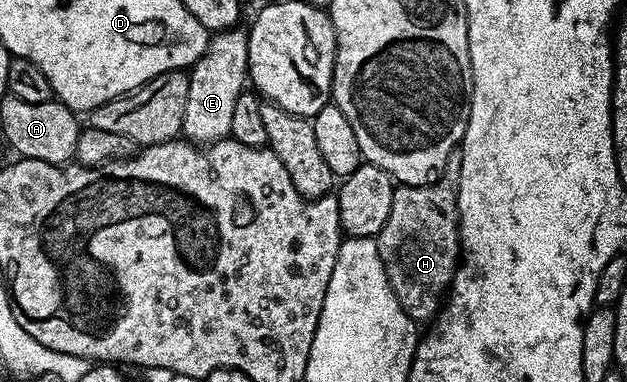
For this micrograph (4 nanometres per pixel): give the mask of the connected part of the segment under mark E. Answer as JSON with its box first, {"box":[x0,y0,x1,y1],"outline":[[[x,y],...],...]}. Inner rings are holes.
{"box":[181,27,249,143],"outline":[[[234,27],[214,32],[207,51],[188,70],[187,108],[183,110],[181,133],[193,143],[212,143],[229,137],[235,99],[246,92],[249,75],[249,34]]]}

